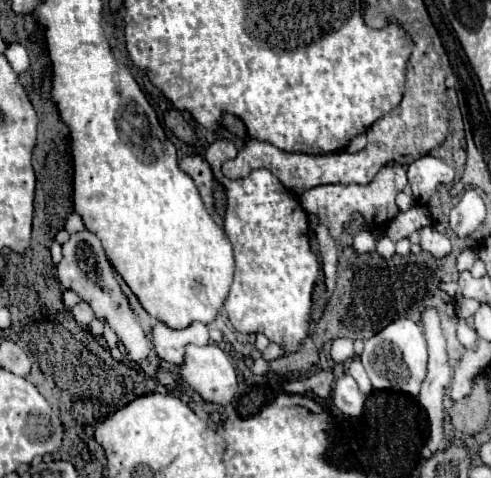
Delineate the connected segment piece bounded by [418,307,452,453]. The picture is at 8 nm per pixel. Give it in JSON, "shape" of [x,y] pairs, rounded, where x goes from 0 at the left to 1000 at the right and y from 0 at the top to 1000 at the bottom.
{"shape":[[[868,642],[868,646],[859,651],[859,688],[864,688],[864,701],[868,701],[868,713],[872,713],[872,738],[876,738],[876,747],[872,747],[872,780],[868,780],[868,793],[864,793],[864,801],[859,801],[851,839],[855,839],[859,851],[872,860],[872,872],[876,872],[876,906],[868,933],[884,948],[904,937],[904,929],[908,929],[900,831],[904,831],[904,818],[912,814],[916,797],[921,797],[921,768],[916,768],[916,759],[912,759],[908,709],[904,709],[900,688],[896,688],[896,663],[892,663],[892,655],[888,655],[884,642]]]}

